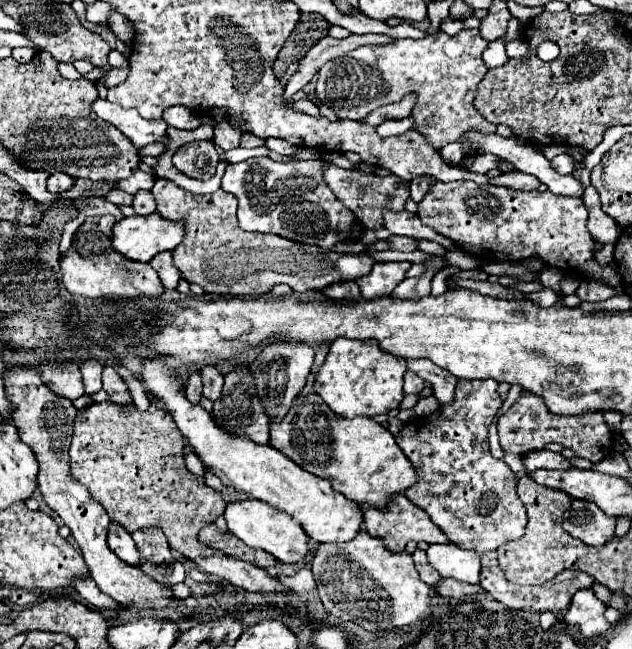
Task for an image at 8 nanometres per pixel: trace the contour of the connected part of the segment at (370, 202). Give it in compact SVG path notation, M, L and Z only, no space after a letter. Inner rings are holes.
M328 163L328 169L324 169L324 179L326 179L328 187L334 191L334 195L350 211L354 211L354 215L366 229L380 229L384 225L382 213L384 211L404 211L404 205L410 199L408 183L400 181L400 177L396 177L396 175L380 177L376 173L364 173L364 171L356 171L356 169L348 171L348 169L340 169L340 167Z

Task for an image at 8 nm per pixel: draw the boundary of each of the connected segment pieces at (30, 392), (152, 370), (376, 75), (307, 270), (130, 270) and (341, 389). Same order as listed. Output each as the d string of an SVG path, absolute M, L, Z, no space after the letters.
M12 367L6 371L4 383L6 383L8 399L16 405L12 421L18 427L20 439L32 447L38 459L38 465L40 465L38 489L42 493L42 499L48 503L52 511L56 511L56 515L72 531L72 537L76 539L98 589L110 595L112 599L116 599L120 605L134 609L134 611L174 607L182 613L182 617L198 615L194 609L176 603L174 593L166 585L152 581L152 577L148 577L144 571L120 561L112 553L112 549L106 545L106 535L108 535L108 525L110 525L110 517L106 509L98 501L94 505L90 491L82 483L78 483L74 477L70 477L68 445L72 439L72 423L76 415L72 401L50 393L50 389L40 381L40 375L36 373L36 369L14 369Z
M160 359L144 363L144 387L168 407L178 429L184 437L188 437L204 465L224 471L232 485L238 491L248 493L252 499L264 501L292 515L316 543L344 543L352 541L356 533L364 531L364 515L358 503L348 501L342 493L332 489L328 479L320 479L304 471L274 447L258 445L248 437L234 437L222 431L208 411L204 411L200 405L192 405L186 399L186 393L178 381L180 379L172 375L172 371Z
M462 29L454 37L438 31L422 39L394 39L388 45L358 47L344 57L328 61L318 71L316 95L320 103L334 109L340 119L360 121L370 111L414 93L416 105L410 113L414 131L424 135L426 141L440 151L448 143L462 141L468 129L496 133L496 125L484 121L472 105L476 87L488 73L482 61L482 51L486 47L488 43L480 37L478 29Z
M156 179L152 195L160 217L184 223L184 241L172 251L174 265L182 273L182 279L200 285L204 293L260 297L270 293L270 289L278 283L286 283L292 291L302 293L310 289L324 289L326 285L338 281L356 281L368 275L374 265L374 259L368 253L342 255L320 247L286 241L278 235L242 231L238 227L238 201L224 189L200 197L184 191L168 179Z
M86 219L78 231L74 233L74 241L70 249L60 257L60 269L62 269L62 281L66 289L74 295L82 295L88 299L106 299L110 295L114 297L156 297L164 291L160 285L158 273L150 267L150 263L138 263L122 257L116 253L110 245L110 239L98 229L98 225L90 219Z
M336 339L330 345L330 353L320 367L320 373L314 381L314 391L330 405L330 409L346 419L354 417L374 417L398 409L404 391L402 377L406 373L406 361L396 359L380 351L376 341L354 341L354 339Z

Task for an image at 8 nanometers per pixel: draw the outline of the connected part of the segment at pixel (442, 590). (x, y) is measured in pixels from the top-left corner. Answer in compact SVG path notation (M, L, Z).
M442 579L438 585L438 593L442 597L452 597L456 601L462 601L468 595L486 595L486 591L480 585L468 585L468 583L460 583L456 579Z

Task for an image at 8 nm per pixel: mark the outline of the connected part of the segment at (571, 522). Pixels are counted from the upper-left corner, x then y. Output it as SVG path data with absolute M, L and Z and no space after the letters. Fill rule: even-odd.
M574 499L572 507L564 513L562 527L582 543L590 547L602 547L614 537L616 519L604 515L604 511L590 503Z

